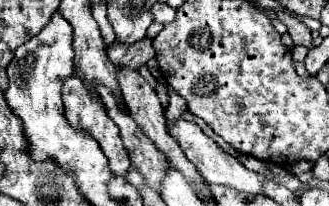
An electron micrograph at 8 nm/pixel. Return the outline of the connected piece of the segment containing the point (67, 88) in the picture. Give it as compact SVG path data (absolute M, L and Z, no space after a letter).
M73 75L63 81L61 95L63 95L63 103L65 103L65 117L71 121L71 125L87 127L89 133L101 145L105 157L109 159L109 165L111 165L113 173L115 175L125 175L131 161L127 157L127 151L123 149L123 141L119 137L119 127L107 117L107 111L103 109L103 101L95 101L95 97L91 97L91 93L87 93L87 89L83 89L83 81L79 81L79 77L73 77Z

